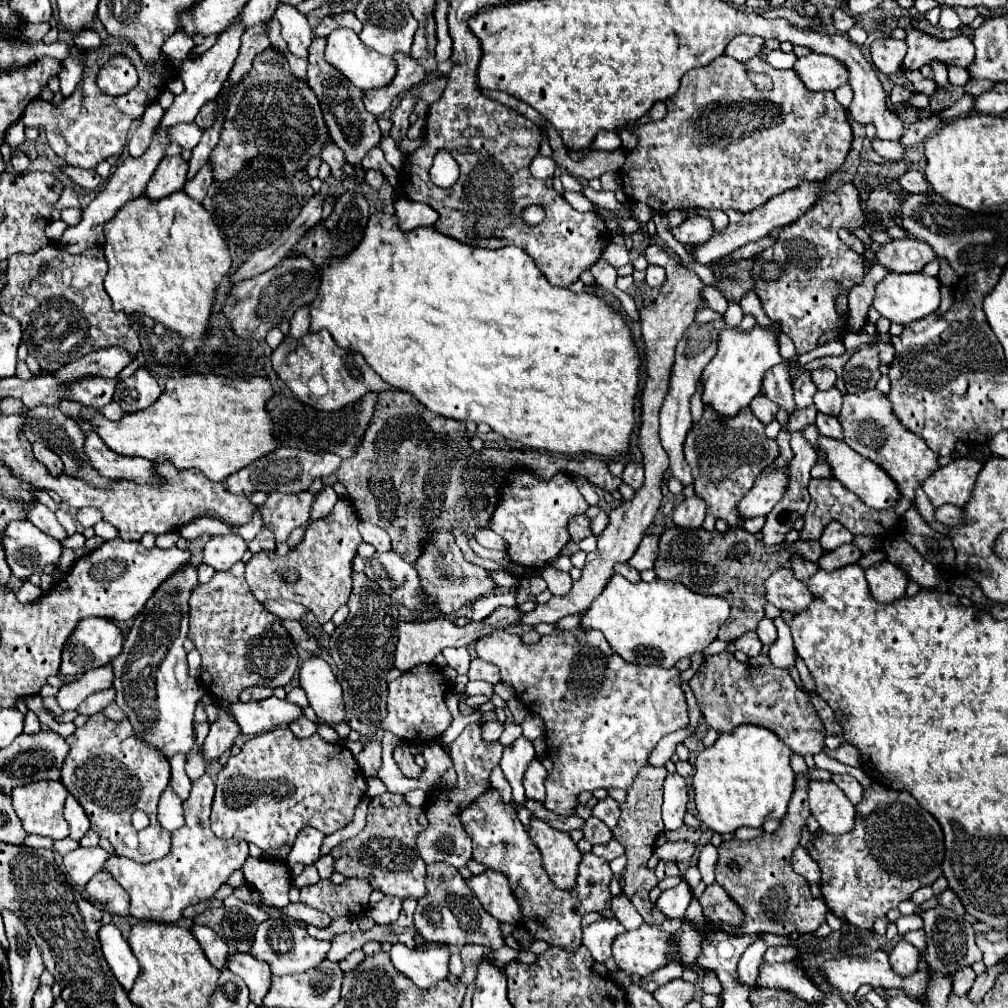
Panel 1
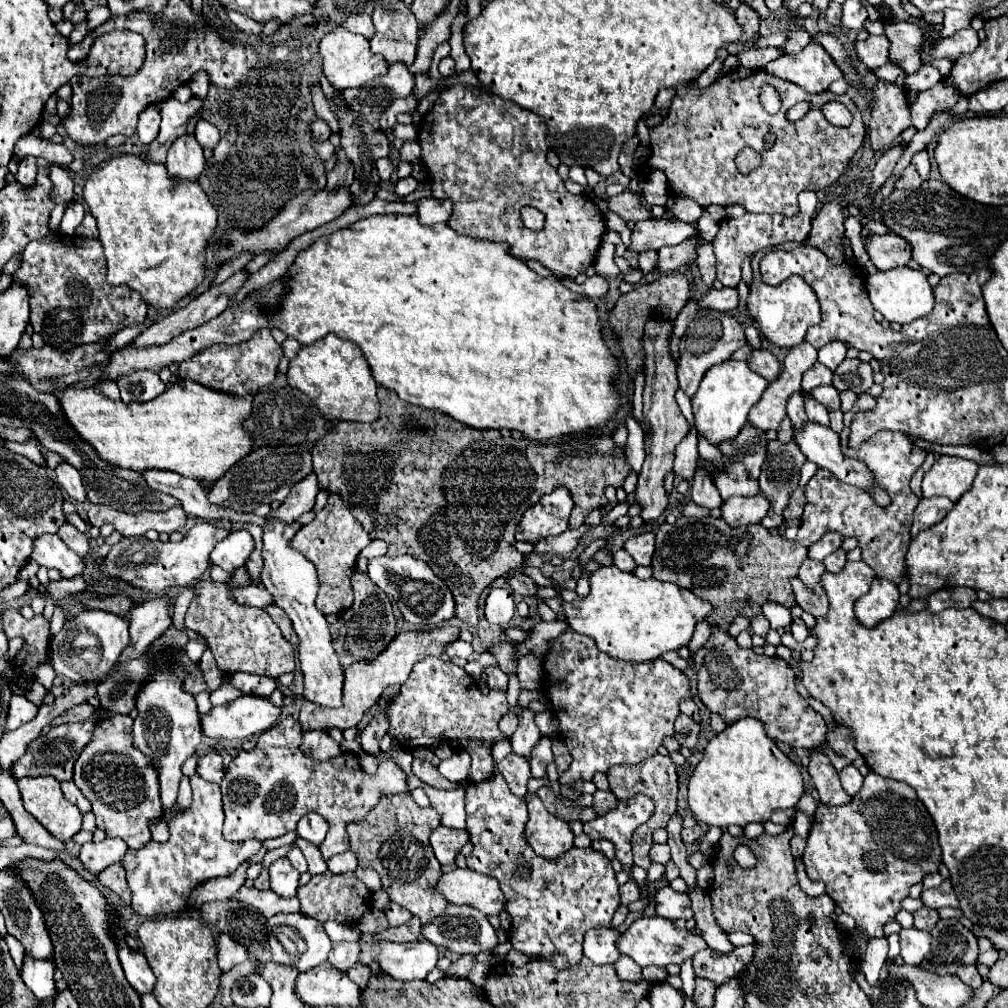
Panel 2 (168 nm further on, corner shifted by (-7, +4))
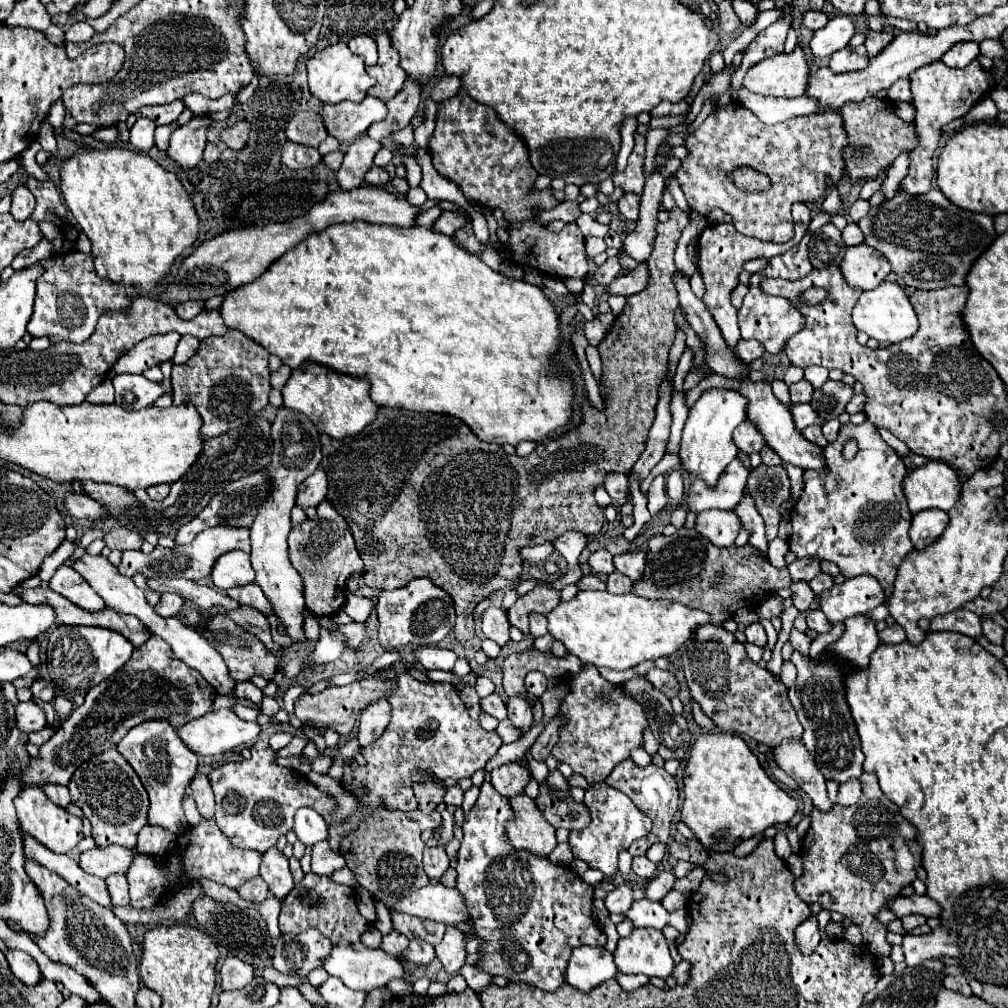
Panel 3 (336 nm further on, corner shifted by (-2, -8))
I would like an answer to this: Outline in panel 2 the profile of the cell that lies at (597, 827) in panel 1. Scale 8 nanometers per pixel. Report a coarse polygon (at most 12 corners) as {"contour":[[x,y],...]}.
{"contour":[[637,794],[591,822],[591,840],[609,840],[615,858],[633,866],[631,836],[653,814]]}

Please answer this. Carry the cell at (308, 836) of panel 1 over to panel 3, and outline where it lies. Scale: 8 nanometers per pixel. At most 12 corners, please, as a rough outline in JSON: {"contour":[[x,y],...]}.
{"contour":[[310,808],[296,812],[294,832],[304,846],[330,840],[326,820]]}

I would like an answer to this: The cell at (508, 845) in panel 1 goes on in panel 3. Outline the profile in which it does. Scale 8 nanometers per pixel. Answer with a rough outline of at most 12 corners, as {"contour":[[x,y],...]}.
{"contour":[[492,784],[466,812],[456,888],[478,966],[554,992],[604,946],[594,888],[516,850]]}

